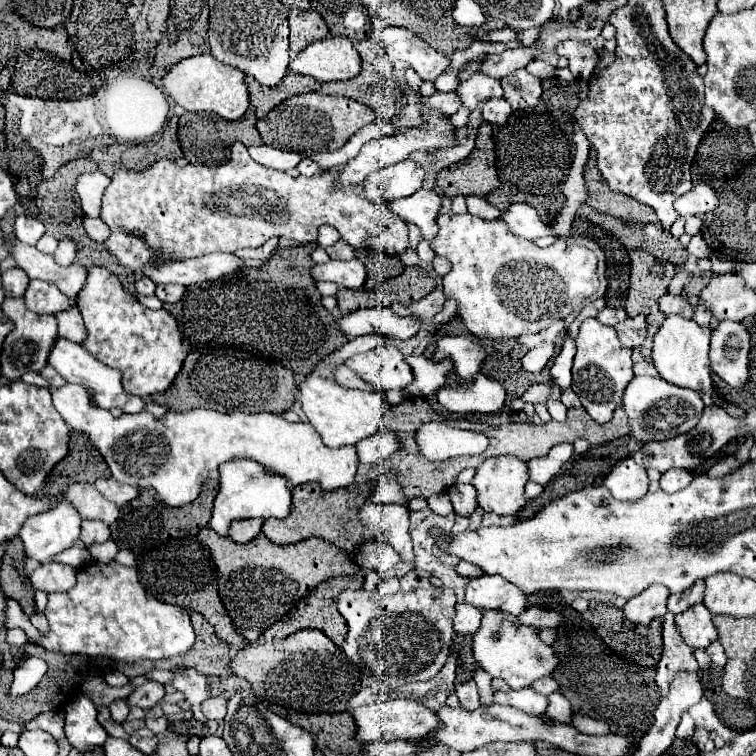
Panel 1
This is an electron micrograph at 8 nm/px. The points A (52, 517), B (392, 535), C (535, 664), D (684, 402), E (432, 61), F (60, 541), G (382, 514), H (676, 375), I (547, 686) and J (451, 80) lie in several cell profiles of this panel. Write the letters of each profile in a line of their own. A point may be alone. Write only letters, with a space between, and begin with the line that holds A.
A F
B G
C
D
E
H
I
J

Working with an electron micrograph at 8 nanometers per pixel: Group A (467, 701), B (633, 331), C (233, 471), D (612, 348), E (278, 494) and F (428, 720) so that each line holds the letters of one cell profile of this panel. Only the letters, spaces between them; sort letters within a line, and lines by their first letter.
A
B
C E
D
F

